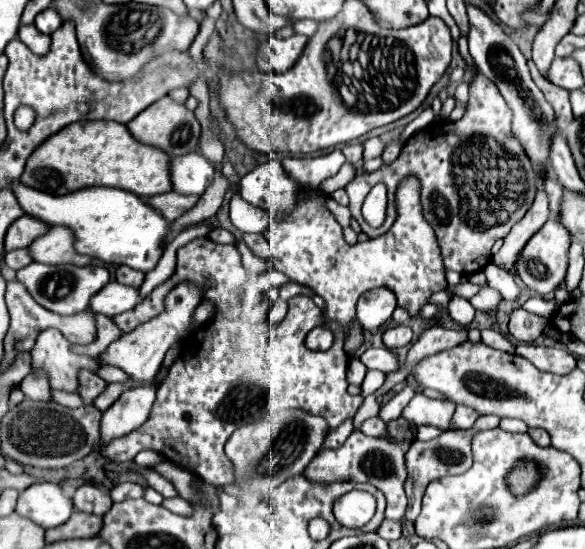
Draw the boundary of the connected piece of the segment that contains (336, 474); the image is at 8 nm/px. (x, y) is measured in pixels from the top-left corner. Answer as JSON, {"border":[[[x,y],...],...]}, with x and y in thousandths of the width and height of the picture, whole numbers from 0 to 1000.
{"border":[[[605,785],[578,818],[554,818],[547,821],[537,840],[523,851],[520,865],[523,872],[561,883],[571,876],[609,876],[609,880],[636,880],[646,887],[663,913],[660,942],[663,945],[684,945],[694,931],[694,898],[691,898],[691,876],[694,876],[694,843],[691,825],[697,821],[701,807],[674,807],[663,800],[646,796],[626,796],[615,785]]]}

